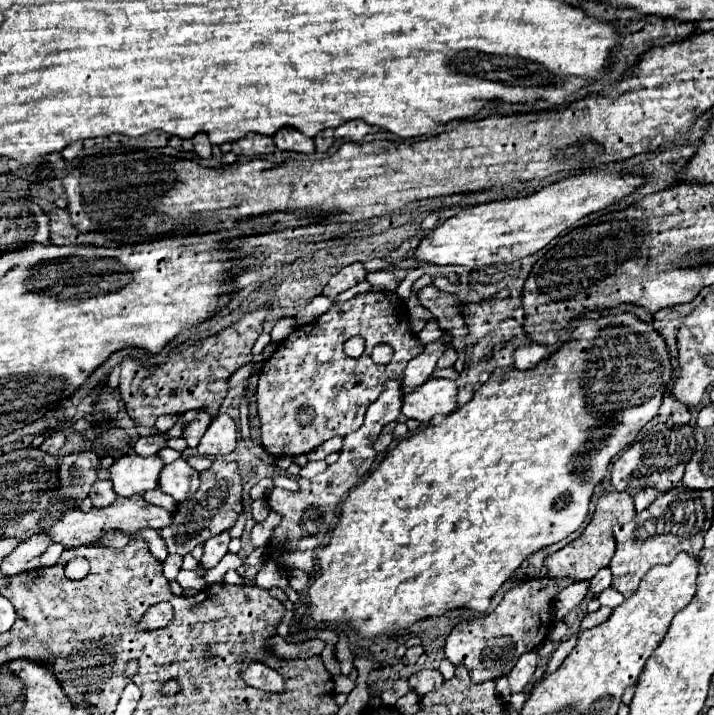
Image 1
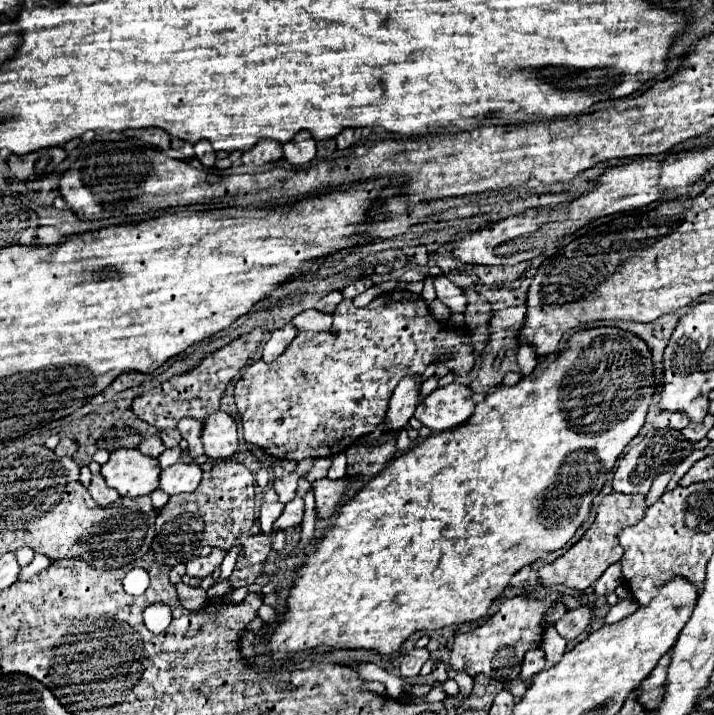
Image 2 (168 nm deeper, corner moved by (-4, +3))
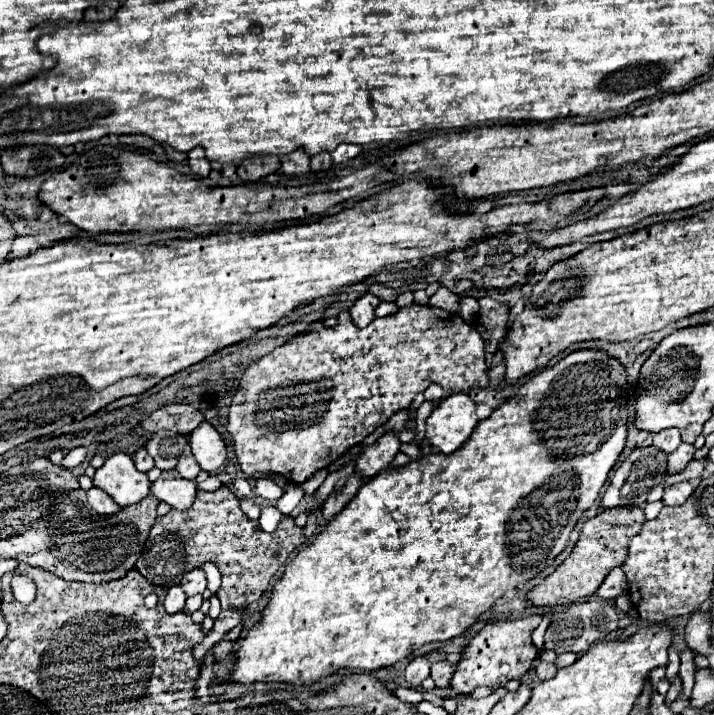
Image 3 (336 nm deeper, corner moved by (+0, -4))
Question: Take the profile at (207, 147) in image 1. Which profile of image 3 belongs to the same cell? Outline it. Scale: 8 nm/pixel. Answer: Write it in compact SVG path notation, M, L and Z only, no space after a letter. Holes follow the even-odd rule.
M194 148L188 152L188 166L194 174L198 174L202 178L206 178L210 174L210 162L206 160L202 148Z

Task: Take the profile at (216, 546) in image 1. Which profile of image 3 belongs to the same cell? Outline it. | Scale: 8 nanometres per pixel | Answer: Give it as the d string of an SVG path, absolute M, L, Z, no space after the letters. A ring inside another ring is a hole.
M194 568L194 570L186 572L184 578L182 578L182 590L186 592L186 596L202 594L206 590L206 574L204 574L204 570Z

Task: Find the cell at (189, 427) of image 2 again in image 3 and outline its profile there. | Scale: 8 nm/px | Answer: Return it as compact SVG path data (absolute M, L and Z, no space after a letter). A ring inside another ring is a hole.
M188 446L184 448L184 452L182 452L180 460L178 460L176 470L178 470L178 472L180 472L180 476L184 476L186 480L194 480L194 478L198 476L200 466L196 464L196 460L194 460L194 456L192 456L192 452L190 452L190 448L188 448Z

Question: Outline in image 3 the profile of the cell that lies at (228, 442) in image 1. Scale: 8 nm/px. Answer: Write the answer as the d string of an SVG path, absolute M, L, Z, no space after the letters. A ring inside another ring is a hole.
M202 422L190 436L188 436L188 444L192 448L192 454L198 462L198 466L204 472L214 474L226 460L226 444L222 440L222 436L218 434L218 430L208 424Z

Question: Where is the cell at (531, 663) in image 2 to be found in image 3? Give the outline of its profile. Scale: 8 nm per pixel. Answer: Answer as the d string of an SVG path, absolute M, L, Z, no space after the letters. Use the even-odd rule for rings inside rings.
M540 662L538 668L536 668L536 674L538 674L540 680L550 680L550 678L556 676L556 672L558 672L558 668L550 662Z

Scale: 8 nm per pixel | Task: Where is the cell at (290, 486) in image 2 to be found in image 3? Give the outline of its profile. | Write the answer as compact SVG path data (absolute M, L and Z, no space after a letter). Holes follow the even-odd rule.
M260 478L260 480L256 480L256 494L258 496L262 496L262 498L266 498L266 500L270 500L270 502L274 502L276 498L280 498L282 496L282 490L280 490L280 486L276 486L270 478Z

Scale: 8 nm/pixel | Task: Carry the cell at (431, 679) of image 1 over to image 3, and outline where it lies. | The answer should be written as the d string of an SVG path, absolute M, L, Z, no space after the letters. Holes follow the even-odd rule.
M442 660L442 662L432 664L432 674L430 676L432 676L432 680L436 682L438 688L448 688L454 670L456 670L454 664L450 664L448 660Z

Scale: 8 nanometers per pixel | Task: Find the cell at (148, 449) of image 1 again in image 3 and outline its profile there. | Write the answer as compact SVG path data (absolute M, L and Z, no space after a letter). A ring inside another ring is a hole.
M140 448L132 458L134 458L134 464L136 464L136 468L138 468L140 472L148 472L150 468L154 468L154 460L148 456L146 448Z

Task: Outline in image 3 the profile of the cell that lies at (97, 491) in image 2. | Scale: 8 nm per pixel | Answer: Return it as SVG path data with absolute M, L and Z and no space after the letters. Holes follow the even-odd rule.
M90 488L86 494L88 494L90 506L92 506L98 514L110 516L110 514L120 512L120 508L116 508L116 504L112 504L112 498L110 498L106 492L100 492L100 488Z

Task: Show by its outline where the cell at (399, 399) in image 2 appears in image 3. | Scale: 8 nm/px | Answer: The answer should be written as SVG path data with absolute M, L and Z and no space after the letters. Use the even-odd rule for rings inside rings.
M398 432L384 434L380 440L376 440L374 444L362 450L362 454L354 462L354 472L360 474L362 480L370 480L378 476L382 470L390 466L390 462L398 454L398 448L400 448Z

